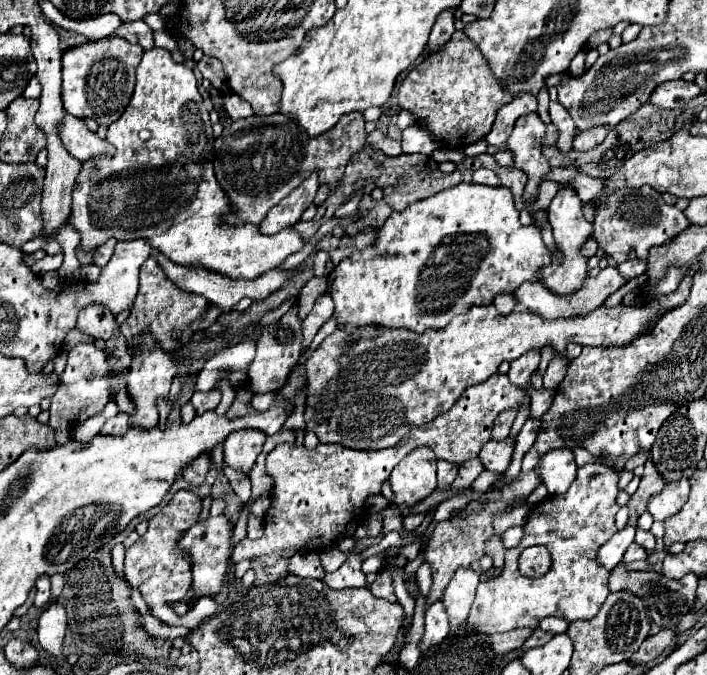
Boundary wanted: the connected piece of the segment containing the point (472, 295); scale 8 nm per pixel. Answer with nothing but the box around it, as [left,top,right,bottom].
[331,182,551,334]

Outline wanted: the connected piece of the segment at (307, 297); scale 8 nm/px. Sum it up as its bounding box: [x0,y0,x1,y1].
[299,276,329,320]

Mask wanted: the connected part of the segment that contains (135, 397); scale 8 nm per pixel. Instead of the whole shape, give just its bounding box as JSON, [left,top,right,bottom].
[127,336,177,430]

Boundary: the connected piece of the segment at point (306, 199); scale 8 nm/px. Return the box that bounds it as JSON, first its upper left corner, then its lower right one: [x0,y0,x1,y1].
[259,174,319,236]

